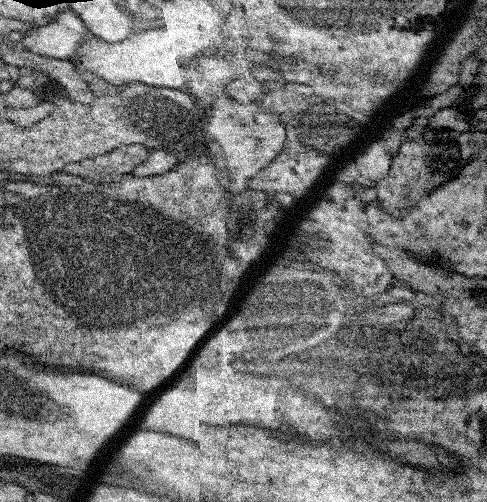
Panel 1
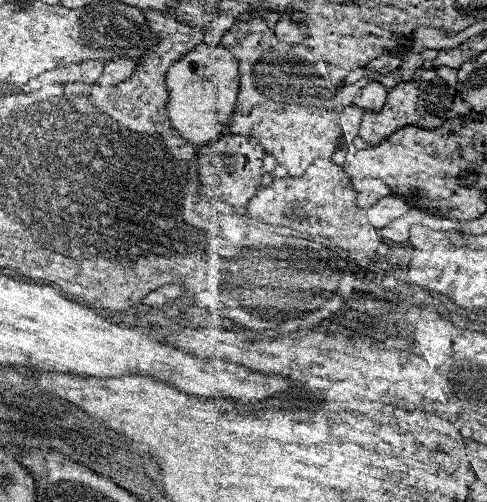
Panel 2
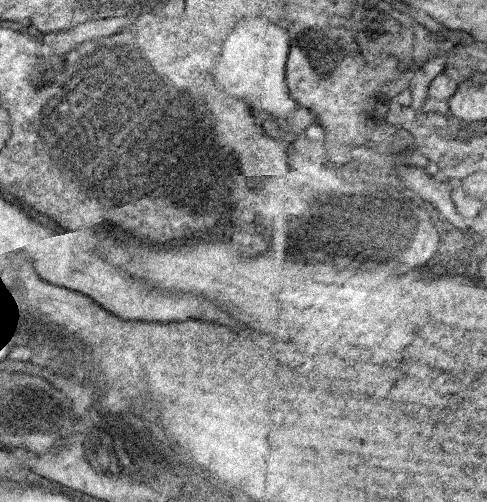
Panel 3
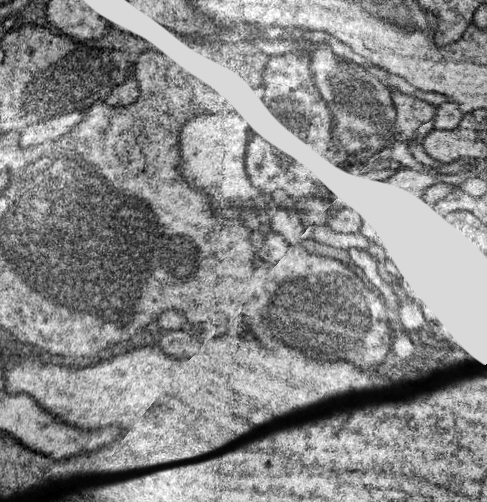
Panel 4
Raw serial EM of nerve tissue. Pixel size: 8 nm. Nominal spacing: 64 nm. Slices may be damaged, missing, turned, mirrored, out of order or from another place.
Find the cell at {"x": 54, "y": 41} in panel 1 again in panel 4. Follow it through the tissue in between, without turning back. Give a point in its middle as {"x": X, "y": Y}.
{"x": 78, "y": 9}

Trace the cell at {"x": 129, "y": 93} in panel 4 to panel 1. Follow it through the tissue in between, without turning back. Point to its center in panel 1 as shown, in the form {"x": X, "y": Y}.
{"x": 161, "y": 163}

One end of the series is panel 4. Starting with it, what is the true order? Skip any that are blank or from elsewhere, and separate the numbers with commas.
4, 3, 2, 1

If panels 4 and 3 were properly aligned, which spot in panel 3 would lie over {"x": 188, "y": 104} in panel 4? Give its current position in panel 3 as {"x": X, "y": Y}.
{"x": 231, "y": 16}

